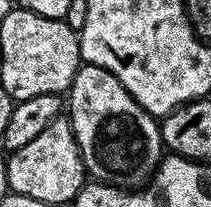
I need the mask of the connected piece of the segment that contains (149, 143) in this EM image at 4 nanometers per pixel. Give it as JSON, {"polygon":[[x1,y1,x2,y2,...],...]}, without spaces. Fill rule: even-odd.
{"polygon":[[82,64,77,70,67,93,67,119,86,172,104,184,142,186,163,156,158,120,136,103,115,75,98,65]]}

